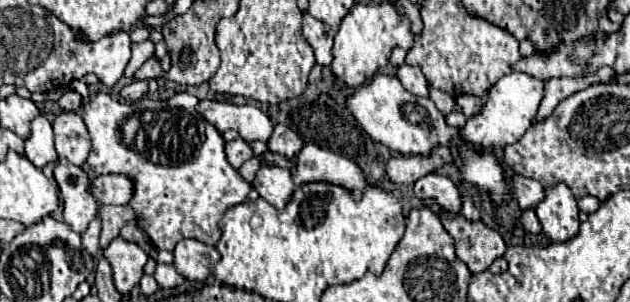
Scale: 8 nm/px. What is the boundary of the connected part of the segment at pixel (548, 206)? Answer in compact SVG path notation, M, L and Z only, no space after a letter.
M563 183L547 189L545 199L537 205L535 211L543 225L543 233L555 243L569 241L579 231L581 223L577 199Z

